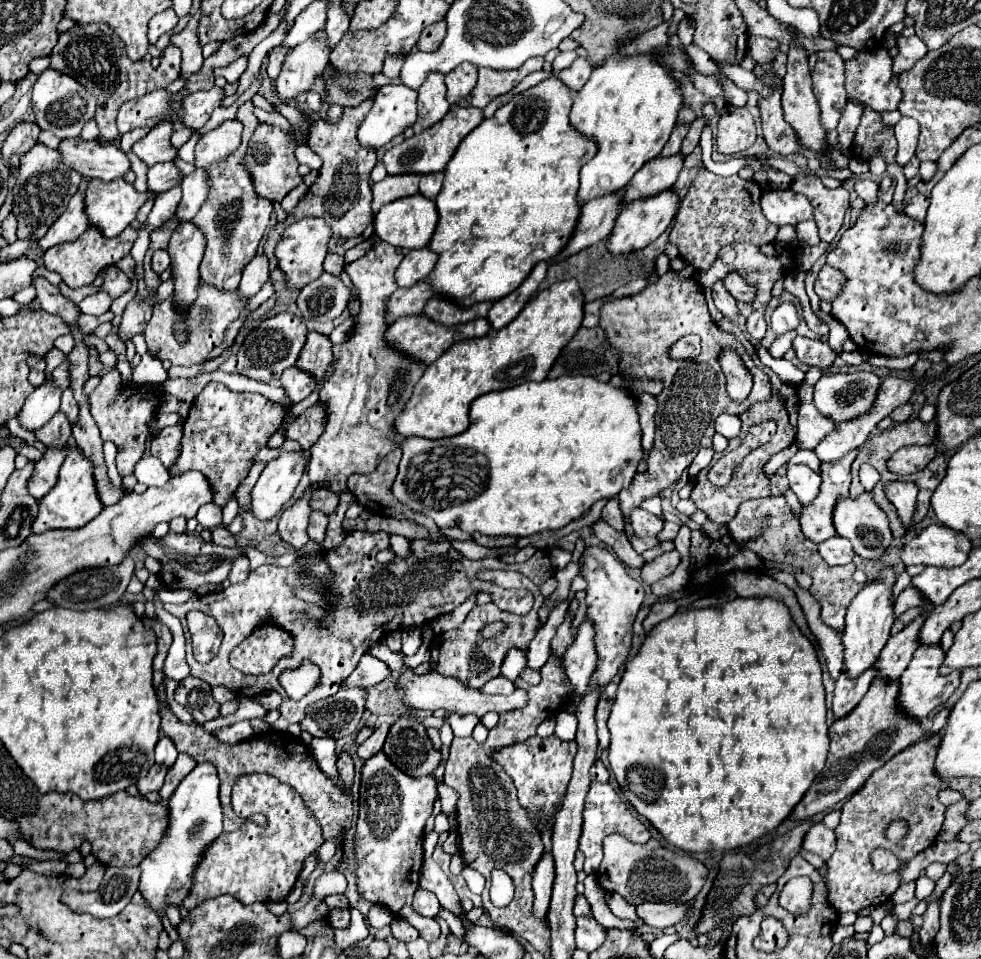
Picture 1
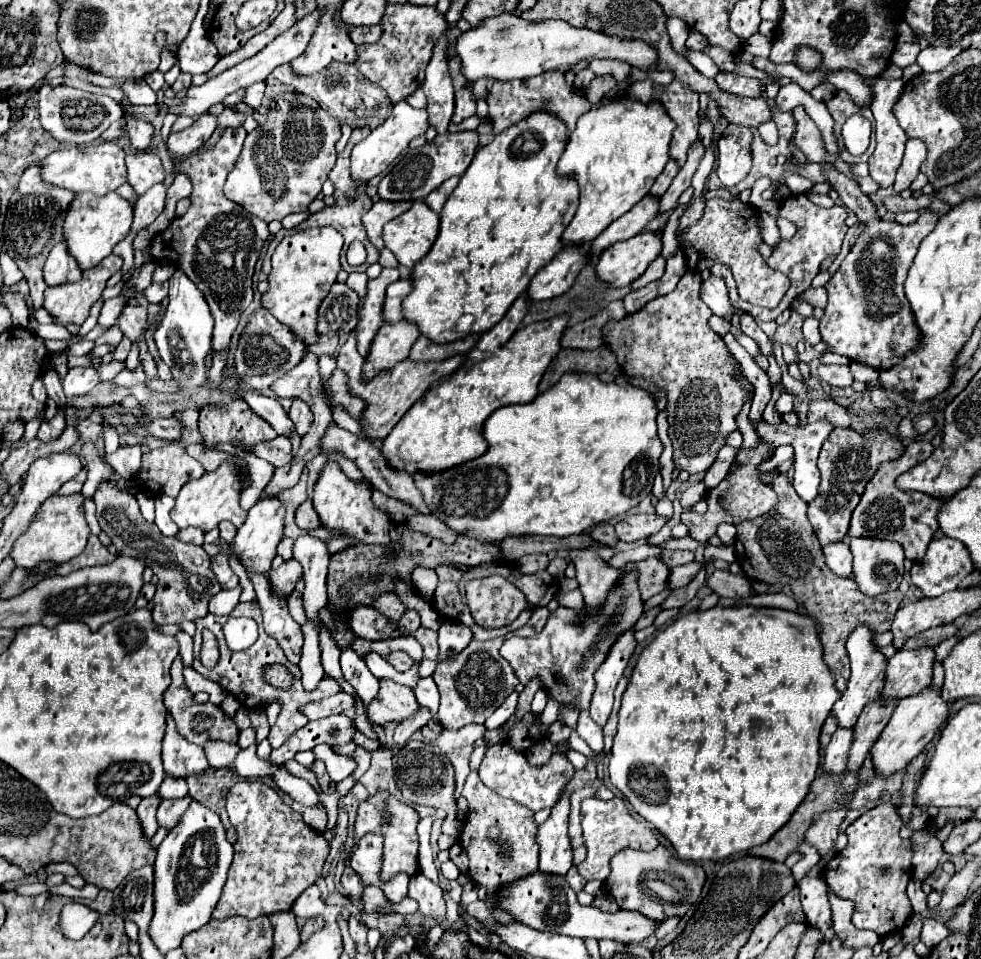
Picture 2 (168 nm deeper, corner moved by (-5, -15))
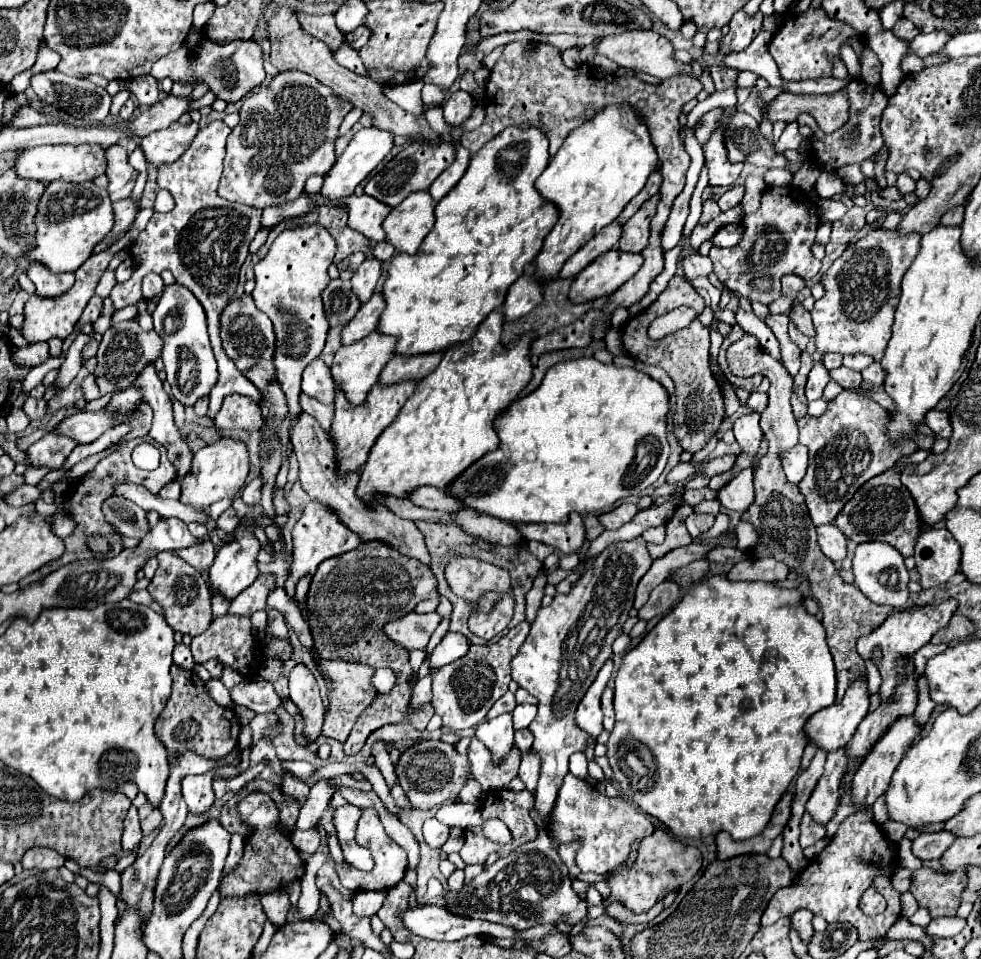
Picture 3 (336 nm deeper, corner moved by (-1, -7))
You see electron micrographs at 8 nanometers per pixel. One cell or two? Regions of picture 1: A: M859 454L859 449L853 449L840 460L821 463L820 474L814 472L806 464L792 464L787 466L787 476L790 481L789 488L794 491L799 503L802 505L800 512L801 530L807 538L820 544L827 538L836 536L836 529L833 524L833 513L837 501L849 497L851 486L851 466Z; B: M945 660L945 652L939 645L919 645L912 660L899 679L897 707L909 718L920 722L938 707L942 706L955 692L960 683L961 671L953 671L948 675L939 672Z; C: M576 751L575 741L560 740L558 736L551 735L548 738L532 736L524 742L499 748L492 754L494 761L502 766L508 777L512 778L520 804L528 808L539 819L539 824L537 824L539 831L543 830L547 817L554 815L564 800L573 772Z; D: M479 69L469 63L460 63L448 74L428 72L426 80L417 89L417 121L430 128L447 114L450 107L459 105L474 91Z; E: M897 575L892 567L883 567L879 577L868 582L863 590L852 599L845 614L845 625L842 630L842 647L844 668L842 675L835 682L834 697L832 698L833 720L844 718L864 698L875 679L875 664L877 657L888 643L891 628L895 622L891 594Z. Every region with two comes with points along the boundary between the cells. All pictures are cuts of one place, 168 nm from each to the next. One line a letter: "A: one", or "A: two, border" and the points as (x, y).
A: two, border (819, 474), (820, 485), (817, 494), (810, 502), (802, 505)
B: one
C: one
D: two, border (445, 75), (446, 101), (451, 106)
E: two, border (873, 667), (869, 667), (854, 678), (850, 678), (843, 671)

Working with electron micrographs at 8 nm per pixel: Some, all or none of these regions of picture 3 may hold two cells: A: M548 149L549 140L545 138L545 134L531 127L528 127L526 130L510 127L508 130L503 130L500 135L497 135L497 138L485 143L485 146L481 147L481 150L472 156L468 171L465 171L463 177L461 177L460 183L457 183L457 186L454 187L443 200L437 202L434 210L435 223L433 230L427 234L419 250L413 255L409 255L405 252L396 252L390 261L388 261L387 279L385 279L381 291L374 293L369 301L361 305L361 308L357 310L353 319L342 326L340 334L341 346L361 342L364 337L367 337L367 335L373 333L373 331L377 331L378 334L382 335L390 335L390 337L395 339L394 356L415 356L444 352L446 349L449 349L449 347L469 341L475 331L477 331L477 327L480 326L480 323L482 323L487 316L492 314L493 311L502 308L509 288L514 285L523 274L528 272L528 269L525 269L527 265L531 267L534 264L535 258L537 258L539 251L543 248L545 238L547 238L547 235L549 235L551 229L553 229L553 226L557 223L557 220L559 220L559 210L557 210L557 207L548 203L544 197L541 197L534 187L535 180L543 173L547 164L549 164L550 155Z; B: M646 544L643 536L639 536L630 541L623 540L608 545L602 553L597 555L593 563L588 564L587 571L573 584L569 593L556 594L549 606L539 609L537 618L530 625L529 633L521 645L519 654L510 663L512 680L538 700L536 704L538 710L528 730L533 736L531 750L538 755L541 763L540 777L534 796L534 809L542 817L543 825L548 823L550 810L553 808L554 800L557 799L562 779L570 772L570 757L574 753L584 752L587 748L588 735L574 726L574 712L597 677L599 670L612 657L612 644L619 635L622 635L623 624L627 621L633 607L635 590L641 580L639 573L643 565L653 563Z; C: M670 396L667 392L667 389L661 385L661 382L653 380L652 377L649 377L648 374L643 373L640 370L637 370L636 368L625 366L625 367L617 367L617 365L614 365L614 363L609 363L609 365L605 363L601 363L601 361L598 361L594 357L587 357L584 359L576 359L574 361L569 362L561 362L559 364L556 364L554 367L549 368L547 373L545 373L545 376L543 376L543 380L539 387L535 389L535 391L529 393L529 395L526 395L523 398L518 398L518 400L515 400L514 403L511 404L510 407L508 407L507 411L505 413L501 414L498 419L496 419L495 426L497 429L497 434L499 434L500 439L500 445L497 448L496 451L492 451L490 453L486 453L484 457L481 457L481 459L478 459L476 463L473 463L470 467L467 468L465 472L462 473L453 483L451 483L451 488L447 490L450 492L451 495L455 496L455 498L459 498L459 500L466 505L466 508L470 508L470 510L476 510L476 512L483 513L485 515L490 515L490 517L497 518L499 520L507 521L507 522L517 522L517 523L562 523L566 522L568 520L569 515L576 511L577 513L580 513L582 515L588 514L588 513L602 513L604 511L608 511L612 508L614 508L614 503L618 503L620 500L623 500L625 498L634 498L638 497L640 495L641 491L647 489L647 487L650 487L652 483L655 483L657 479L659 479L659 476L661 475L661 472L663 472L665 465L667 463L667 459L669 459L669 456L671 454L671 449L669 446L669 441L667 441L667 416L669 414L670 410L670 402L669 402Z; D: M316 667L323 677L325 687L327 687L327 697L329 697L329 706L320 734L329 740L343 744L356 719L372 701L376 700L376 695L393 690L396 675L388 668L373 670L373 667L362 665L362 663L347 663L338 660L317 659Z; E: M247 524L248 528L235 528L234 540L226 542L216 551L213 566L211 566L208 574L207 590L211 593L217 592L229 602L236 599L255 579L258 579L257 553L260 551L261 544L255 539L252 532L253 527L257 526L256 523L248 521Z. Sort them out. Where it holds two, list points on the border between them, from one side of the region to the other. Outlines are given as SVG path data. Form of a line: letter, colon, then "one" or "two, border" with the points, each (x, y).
A: two, border (380, 291), (384, 306), (377, 315), (376, 330)
B: one
C: one
D: two, border (374, 670), (369, 684), (378, 693)
E: one

